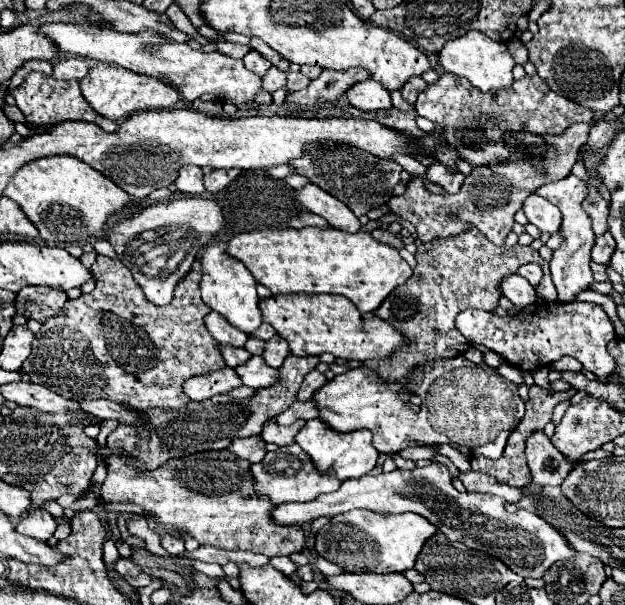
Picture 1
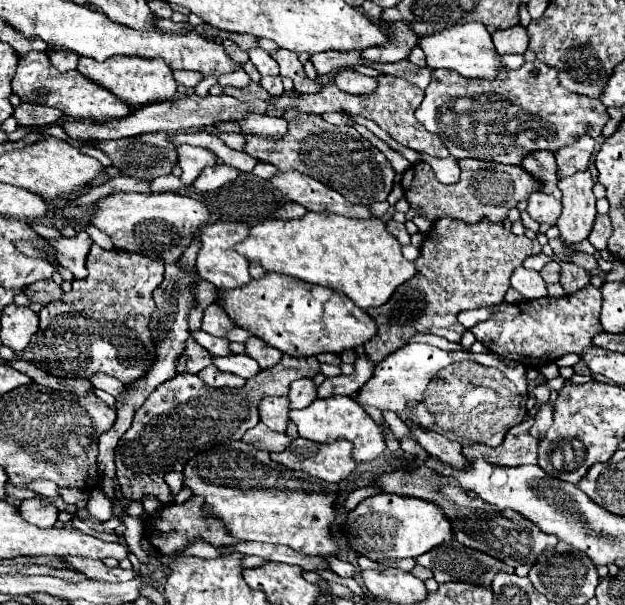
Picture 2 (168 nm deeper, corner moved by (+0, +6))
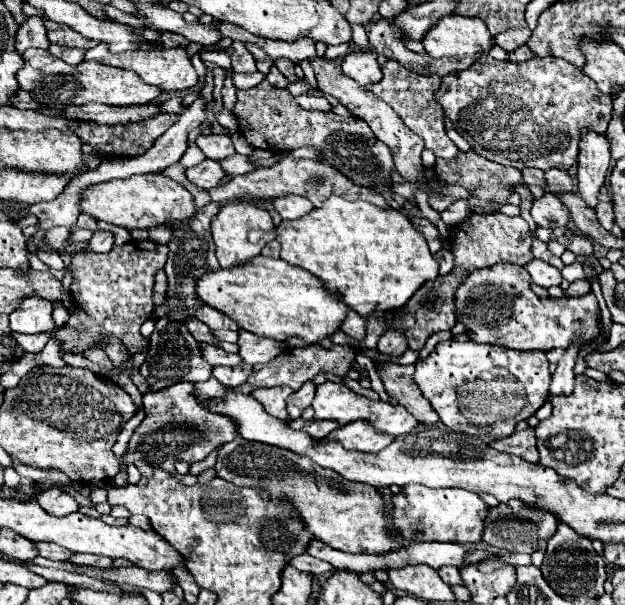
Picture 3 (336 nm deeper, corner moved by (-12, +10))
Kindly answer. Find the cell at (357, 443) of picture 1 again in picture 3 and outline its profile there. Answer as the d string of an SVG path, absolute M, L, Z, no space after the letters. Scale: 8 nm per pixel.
M326 380L324 384L316 386L316 396L312 400L312 408L316 410L316 420L336 420L340 426L348 424L348 422L354 422L354 420L368 420L376 430L382 430L382 432L388 432L392 434L394 438L398 436L404 436L408 432L412 432L418 424L416 424L416 418L412 414L408 414L408 410L404 410L404 406L396 404L388 404L388 402L382 402L382 400L370 400L362 394L356 394L352 392L348 386L340 384L340 382L330 382Z

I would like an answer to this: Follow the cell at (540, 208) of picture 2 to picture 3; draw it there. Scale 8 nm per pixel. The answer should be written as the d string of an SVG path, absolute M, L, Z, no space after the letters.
M544 194L542 198L534 200L532 210L530 210L534 222L538 226L546 226L546 228L558 228L558 226L566 226L570 220L570 212L568 208L552 194Z

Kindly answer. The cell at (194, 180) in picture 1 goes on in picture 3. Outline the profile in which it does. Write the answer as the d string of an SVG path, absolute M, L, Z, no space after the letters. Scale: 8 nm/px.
M200 134L196 144L210 160L224 160L236 152L230 134Z

